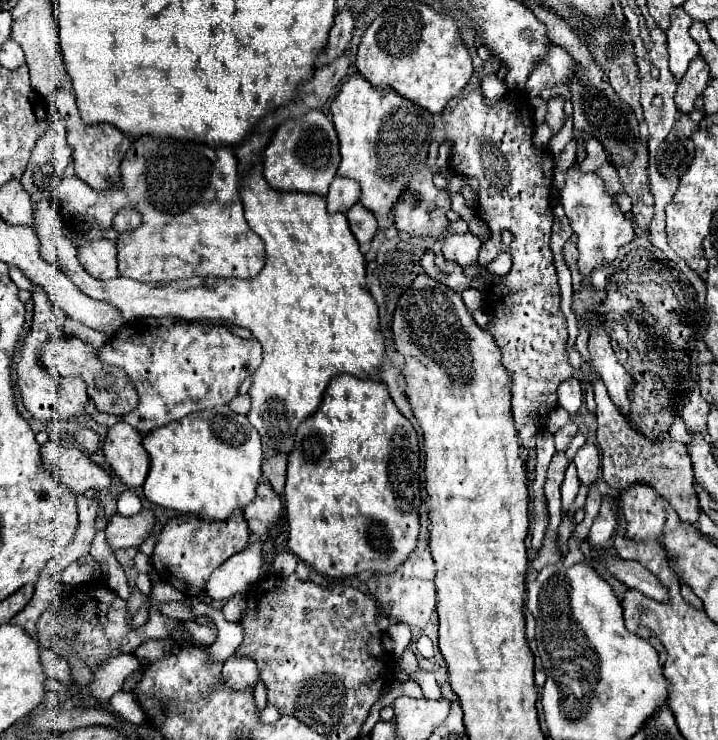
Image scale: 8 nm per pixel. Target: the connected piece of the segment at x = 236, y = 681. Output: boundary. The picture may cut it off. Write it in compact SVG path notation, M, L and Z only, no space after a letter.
M231 655L223 665L223 679L233 689L245 689L255 687L259 679L259 671L253 659Z

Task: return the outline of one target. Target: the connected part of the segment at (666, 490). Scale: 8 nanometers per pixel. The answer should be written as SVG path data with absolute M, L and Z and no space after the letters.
M589 379L595 401L597 401L597 441L603 451L603 477L605 481L615 489L623 491L625 487L633 485L635 481L651 485L661 497L669 499L673 509L679 513L681 521L695 523L699 517L699 497L693 487L693 471L691 461L687 455L687 449L683 443L677 441L663 441L663 443L651 443L643 435L639 435L617 411L617 407L611 403L607 389L603 381Z

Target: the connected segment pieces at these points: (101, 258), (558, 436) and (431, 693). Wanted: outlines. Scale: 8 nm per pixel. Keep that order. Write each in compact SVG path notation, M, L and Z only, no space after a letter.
M97 239L79 247L79 261L89 275L95 279L113 279L117 271L117 247L115 241Z
M567 423L563 429L559 429L555 433L555 449L557 451L565 451L575 435L577 435L577 425L575 423Z
M419 669L419 673L415 675L415 683L421 687L423 697L427 697L427 699L441 699L441 691L439 691L439 685L437 685L435 677L429 675L425 669Z

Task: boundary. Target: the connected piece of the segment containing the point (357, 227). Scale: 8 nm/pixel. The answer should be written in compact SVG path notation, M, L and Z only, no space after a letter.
M355 203L355 207L351 207L347 211L347 219L349 219L349 227L359 243L367 243L373 239L373 235L377 231L377 219L361 203Z

